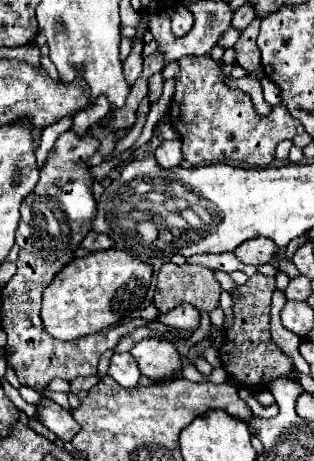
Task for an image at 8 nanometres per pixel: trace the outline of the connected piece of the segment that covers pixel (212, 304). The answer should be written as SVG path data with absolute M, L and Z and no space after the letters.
M166 263L160 273L158 273L158 285L156 285L156 295L154 295L154 305L158 309L158 313L168 313L174 307L182 305L182 303L190 303L194 307L198 307L198 311L206 311L210 313L212 309L216 309L220 303L220 285L214 279L214 273L208 267L202 265L174 265L174 263Z

